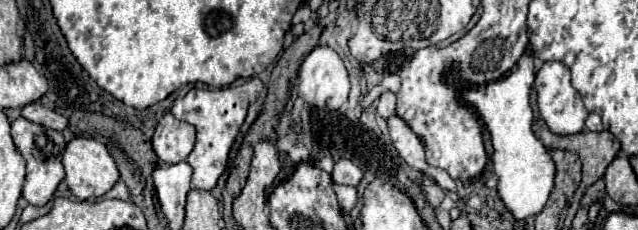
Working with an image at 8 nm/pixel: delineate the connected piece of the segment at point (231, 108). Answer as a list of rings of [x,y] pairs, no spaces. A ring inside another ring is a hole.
[[[253,77],[253,79],[238,86],[229,85],[219,89],[193,87],[185,97],[179,97],[173,103],[171,113],[179,121],[191,123],[197,131],[195,147],[187,157],[187,163],[193,167],[193,187],[203,189],[203,191],[211,191],[217,185],[219,177],[223,175],[223,171],[227,167],[229,151],[237,139],[237,133],[239,133],[241,123],[247,115],[247,109],[251,103],[257,101],[261,91],[263,91],[261,79]]]

